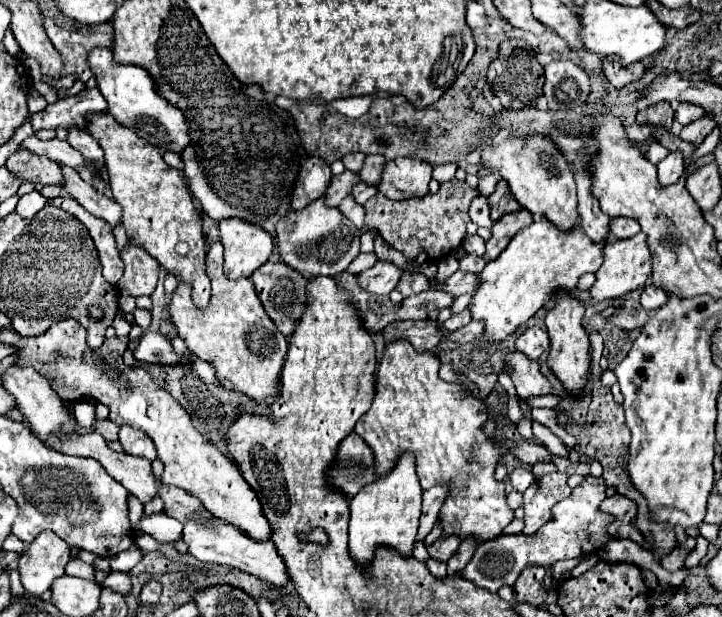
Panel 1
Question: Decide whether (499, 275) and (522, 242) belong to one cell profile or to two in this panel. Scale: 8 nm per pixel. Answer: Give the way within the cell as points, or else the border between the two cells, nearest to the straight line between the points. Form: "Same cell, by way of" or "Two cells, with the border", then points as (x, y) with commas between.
Same cell, by way of (511, 257)

